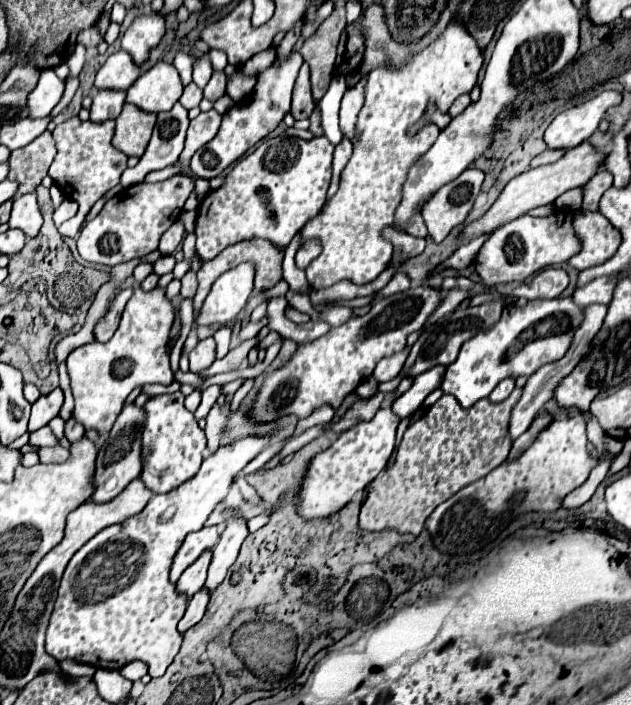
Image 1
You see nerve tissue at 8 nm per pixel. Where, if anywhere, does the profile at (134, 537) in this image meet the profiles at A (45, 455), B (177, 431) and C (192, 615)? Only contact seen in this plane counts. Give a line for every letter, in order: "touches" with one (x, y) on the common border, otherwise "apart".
A: apart
B: touches (184, 481)
C: touches (181, 618)

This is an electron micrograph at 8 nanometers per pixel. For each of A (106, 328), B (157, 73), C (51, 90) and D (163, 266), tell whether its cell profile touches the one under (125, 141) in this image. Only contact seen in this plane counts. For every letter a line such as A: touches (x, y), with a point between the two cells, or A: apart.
A: apart
B: touches (139, 109)
C: apart
D: apart

